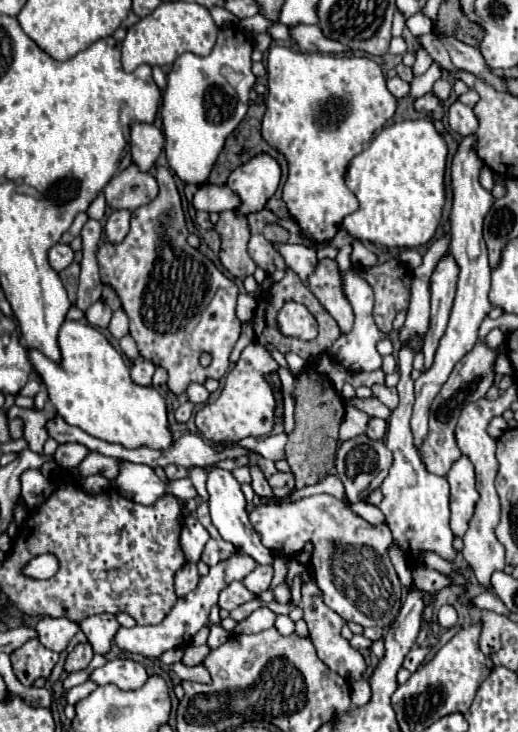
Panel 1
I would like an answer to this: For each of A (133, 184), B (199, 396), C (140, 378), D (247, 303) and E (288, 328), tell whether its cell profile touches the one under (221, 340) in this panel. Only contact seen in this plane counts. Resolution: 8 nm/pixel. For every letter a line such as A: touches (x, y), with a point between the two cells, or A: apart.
A: touches (152, 199)
B: touches (192, 381)
C: touches (149, 361)
D: touches (235, 309)
E: apart

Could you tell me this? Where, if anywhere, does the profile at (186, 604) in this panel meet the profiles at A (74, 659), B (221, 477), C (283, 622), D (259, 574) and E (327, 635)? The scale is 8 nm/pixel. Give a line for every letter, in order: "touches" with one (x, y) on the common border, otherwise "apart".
A: apart
B: touches (248, 555)
C: apart
D: touches (249, 573)
E: apart

